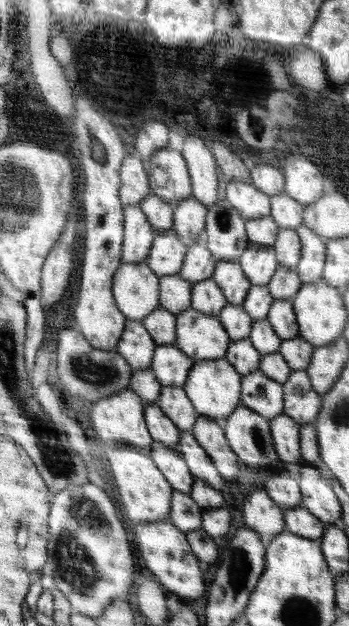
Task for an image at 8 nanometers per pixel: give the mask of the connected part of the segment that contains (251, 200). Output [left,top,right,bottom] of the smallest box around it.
[225,182,271,220]

